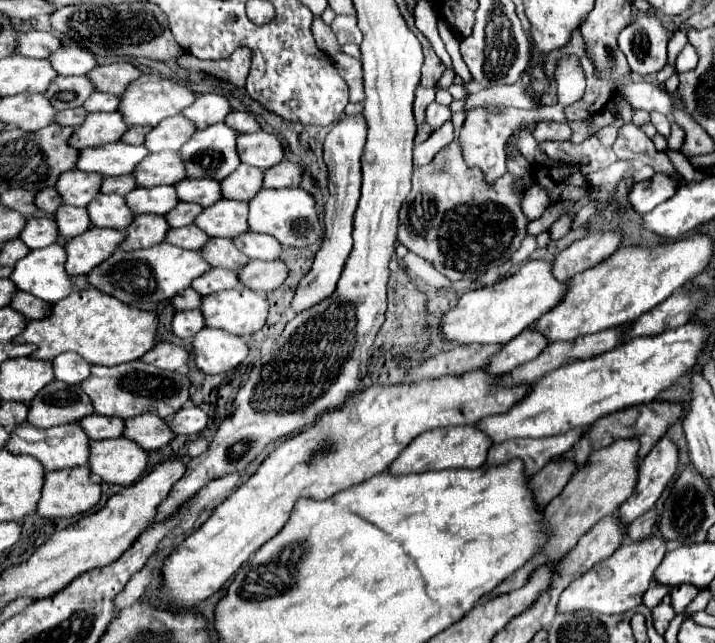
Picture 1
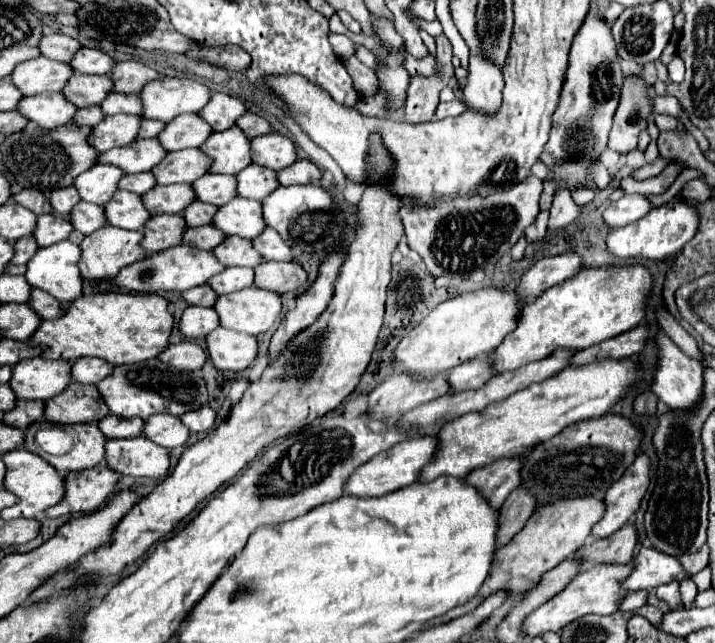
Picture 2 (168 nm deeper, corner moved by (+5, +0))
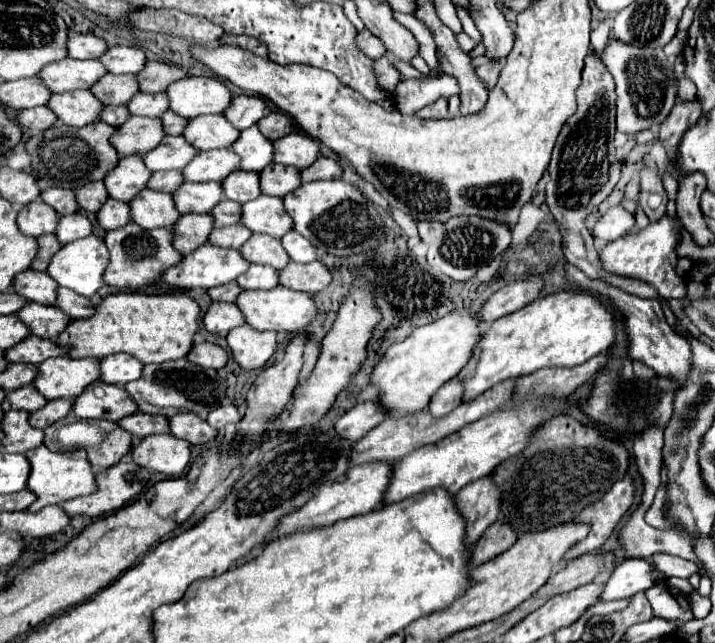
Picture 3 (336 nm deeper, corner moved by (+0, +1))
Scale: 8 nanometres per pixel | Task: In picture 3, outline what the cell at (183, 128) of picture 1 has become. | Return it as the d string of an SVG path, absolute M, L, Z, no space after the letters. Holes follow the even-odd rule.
M201 114L193 120L189 120L189 126L185 126L183 136L187 142L193 142L197 150L211 150L211 148L229 148L237 136L239 130L229 126L221 114Z

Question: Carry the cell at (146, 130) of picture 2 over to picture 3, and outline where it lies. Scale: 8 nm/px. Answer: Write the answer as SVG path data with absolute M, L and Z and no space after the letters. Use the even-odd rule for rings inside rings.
M167 110L167 112L161 116L161 122L163 122L163 126L165 126L165 134L167 134L167 136L179 136L179 134L183 132L185 124L187 124L185 118L181 118L179 114L175 114L175 112L171 112L171 110Z

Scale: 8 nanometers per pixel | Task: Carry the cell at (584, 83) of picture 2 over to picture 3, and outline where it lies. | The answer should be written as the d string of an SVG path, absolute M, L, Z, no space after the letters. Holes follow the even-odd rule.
M591 48L589 54L585 56L581 86L577 88L577 112L563 126L553 148L553 158L549 164L549 182L547 182L547 208L561 226L563 252L567 262L577 266L589 278L603 280L619 290L625 290L641 298L651 298L663 304L665 298L661 298L657 290L653 290L653 286L649 286L647 282L635 278L621 278L619 274L609 274L601 266L601 260L597 258L597 250L593 246L593 236L587 232L583 224L583 220L591 214L591 210L597 208L613 192L621 176L613 148L615 100L617 96L615 96L613 76L603 64L601 54L597 54Z

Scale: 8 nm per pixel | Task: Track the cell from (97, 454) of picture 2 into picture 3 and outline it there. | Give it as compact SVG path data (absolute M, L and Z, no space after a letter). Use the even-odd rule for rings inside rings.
M99 420L97 426L101 428L105 436L105 440L99 446L87 448L87 458L89 464L93 468L109 468L113 464L117 464L129 450L133 444L133 438L129 432L125 432L123 428L117 426L117 422L107 422L107 420Z

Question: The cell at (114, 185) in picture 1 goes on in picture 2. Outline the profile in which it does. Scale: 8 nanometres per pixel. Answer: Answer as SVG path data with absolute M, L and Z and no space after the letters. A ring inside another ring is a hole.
M148 171L148 173L126 175L126 177L120 181L120 189L128 189L128 191L134 191L134 193L138 193L138 195L148 193L154 185L156 185L156 177L154 177L150 171Z

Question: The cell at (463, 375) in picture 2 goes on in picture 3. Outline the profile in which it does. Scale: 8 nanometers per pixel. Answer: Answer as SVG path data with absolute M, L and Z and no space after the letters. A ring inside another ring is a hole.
M453 378L445 386L441 386L441 390L437 390L437 394L433 394L433 398L429 402L429 412L439 418L439 416L449 414L461 402L463 402L463 386L461 386L459 378Z

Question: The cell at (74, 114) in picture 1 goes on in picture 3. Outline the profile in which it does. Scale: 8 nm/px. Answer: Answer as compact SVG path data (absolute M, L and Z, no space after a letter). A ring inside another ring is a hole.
M105 106L99 114L99 120L111 124L111 126L121 126L129 118L129 112L125 106Z

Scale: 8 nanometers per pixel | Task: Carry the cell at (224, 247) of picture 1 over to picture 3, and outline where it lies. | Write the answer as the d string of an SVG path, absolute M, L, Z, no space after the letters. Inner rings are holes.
M253 234L249 242L245 242L239 248L239 252L251 264L265 264L277 270L281 270L289 262L289 256L283 250L281 242L275 238L269 238L267 234Z

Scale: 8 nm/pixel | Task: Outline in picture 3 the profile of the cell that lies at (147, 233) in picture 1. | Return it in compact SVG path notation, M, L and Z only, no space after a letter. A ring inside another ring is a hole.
M185 214L171 226L173 248L183 256L193 252L197 246L207 242L209 232L213 230L213 218L209 214Z

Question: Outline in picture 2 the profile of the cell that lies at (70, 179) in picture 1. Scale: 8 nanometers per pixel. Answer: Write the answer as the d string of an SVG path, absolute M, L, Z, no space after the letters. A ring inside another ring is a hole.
M98 163L96 167L78 175L74 187L80 191L82 201L106 205L114 197L114 193L118 191L118 181L124 175L126 173L120 167Z

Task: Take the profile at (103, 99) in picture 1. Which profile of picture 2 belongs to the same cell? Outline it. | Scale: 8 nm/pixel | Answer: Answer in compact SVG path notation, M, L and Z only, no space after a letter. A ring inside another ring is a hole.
M112 93L104 103L106 115L116 115L116 113L130 113L130 115L142 115L142 103L138 95L122 95L122 93Z

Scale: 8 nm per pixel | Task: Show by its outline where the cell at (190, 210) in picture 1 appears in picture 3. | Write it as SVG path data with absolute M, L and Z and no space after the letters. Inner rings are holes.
M221 200L213 210L213 224L215 228L223 228L223 226L231 226L239 222L239 214L241 214L241 204L239 202L231 202L231 200Z

